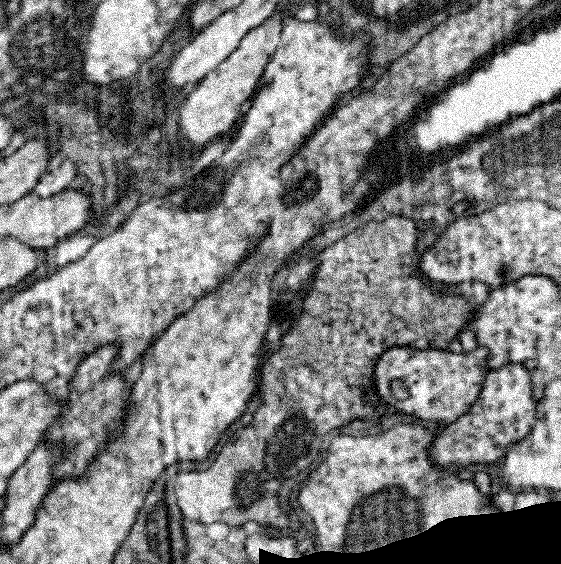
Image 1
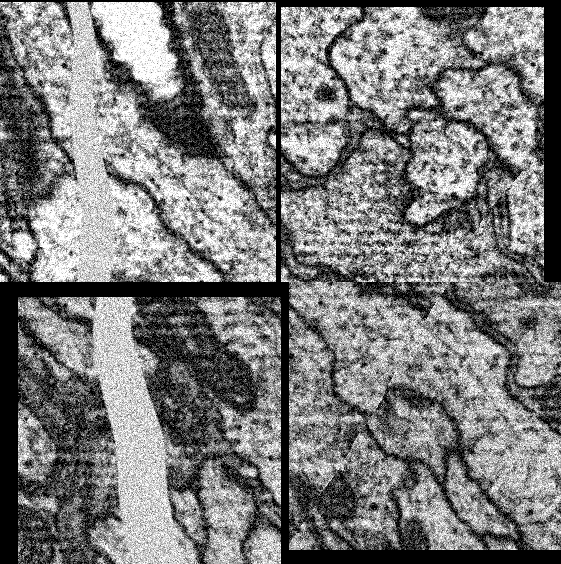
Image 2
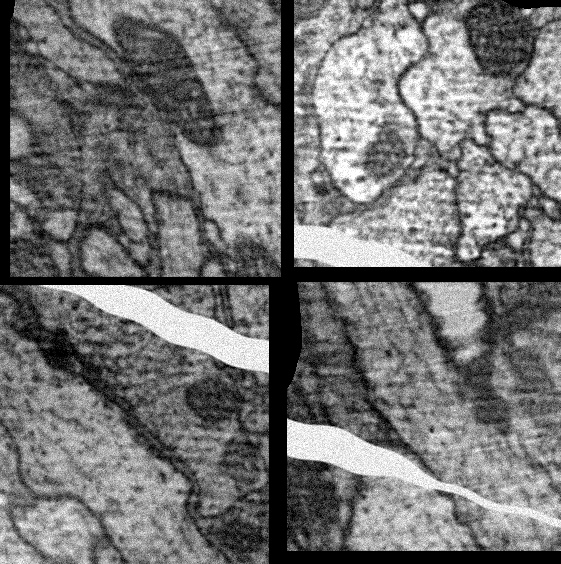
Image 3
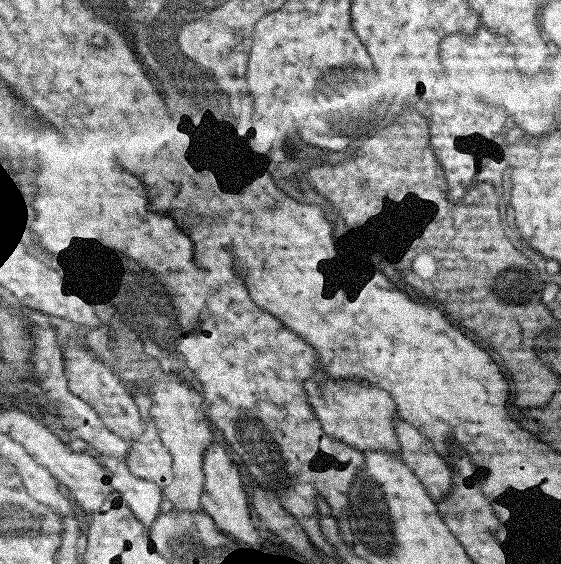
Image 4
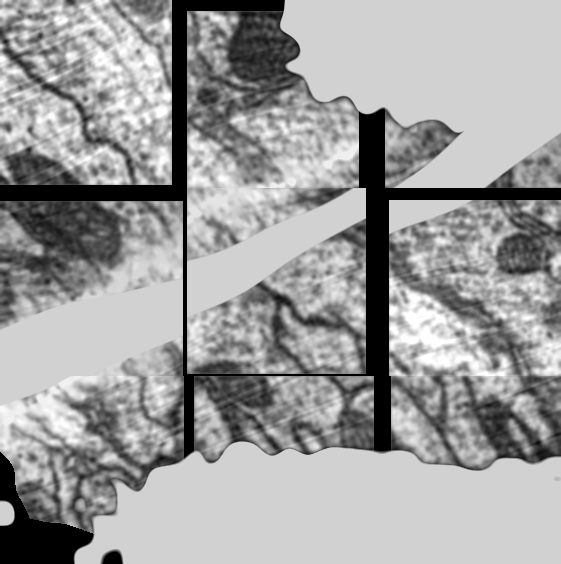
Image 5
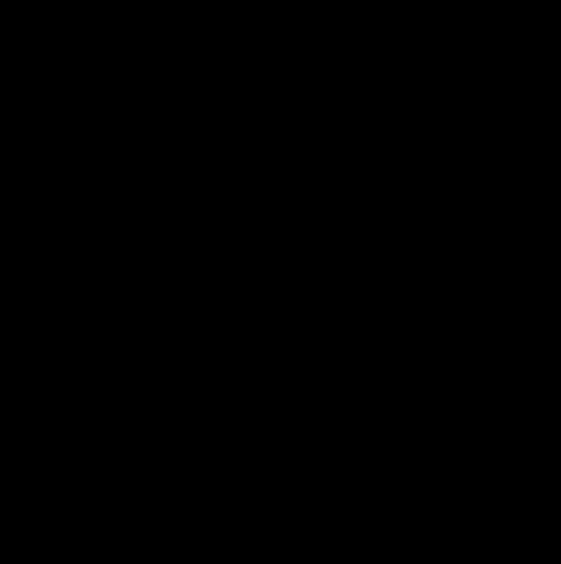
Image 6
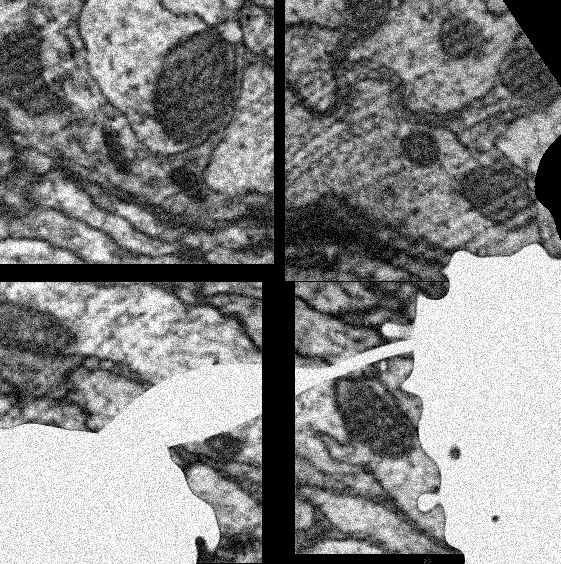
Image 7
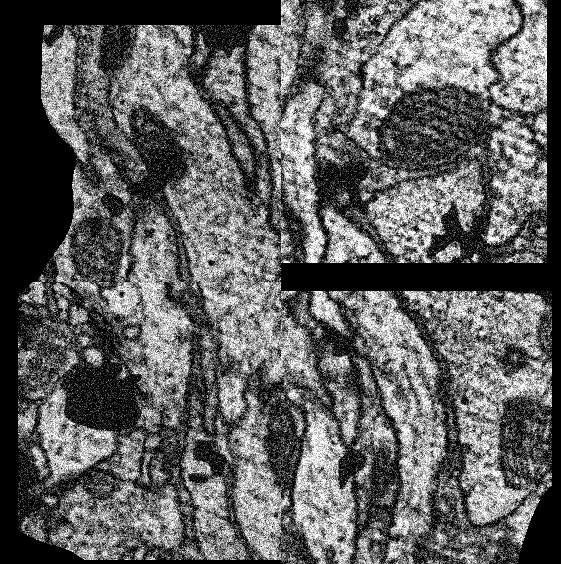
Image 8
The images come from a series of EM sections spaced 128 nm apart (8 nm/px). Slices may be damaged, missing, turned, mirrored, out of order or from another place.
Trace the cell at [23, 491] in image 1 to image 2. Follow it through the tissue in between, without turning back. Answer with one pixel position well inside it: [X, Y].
[470, 502]

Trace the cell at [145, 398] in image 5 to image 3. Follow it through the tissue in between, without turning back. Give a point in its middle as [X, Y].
[182, 250]

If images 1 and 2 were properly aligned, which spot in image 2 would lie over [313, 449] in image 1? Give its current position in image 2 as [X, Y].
[512, 266]

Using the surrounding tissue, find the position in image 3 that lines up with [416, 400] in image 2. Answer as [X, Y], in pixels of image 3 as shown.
[82, 519]

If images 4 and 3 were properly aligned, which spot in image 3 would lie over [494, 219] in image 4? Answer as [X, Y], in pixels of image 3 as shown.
[208, 300]

